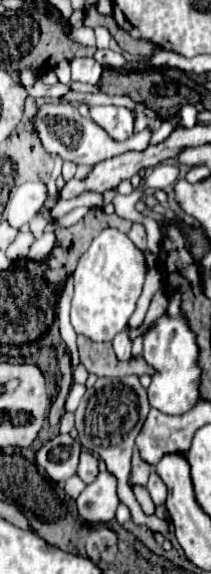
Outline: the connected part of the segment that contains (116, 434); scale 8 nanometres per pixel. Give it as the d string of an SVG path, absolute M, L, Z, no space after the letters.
M137 375L123 377L119 383L95 383L87 393L83 395L77 411L75 411L75 427L79 431L79 441L83 447L87 447L93 455L99 455L109 473L117 477L117 497L121 503L125 503L131 509L131 519L135 525L145 525L151 531L161 531L167 539L171 539L165 523L156 515L147 517L137 503L133 489L129 485L129 471L131 471L131 453L135 447L135 437L141 431L145 417L149 413L149 401L147 391L141 387Z

